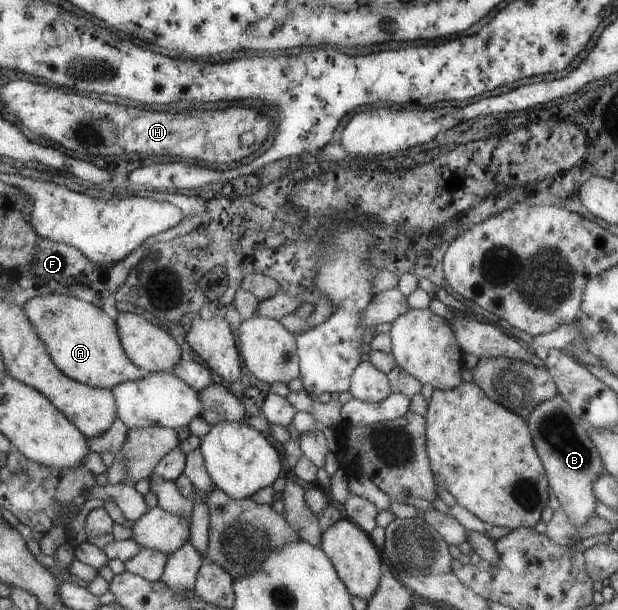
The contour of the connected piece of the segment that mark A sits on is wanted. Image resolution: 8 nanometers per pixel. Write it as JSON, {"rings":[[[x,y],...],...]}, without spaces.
{"rings":[[[49,294],[30,299],[21,308],[23,308],[24,314],[31,326],[33,326],[37,337],[42,344],[45,344],[45,349],[53,365],[67,378],[92,388],[111,391],[120,383],[143,379],[149,374],[147,371],[135,367],[127,359],[125,352],[122,350],[114,321],[105,312],[102,312],[99,307],[86,304],[74,297]]]}

